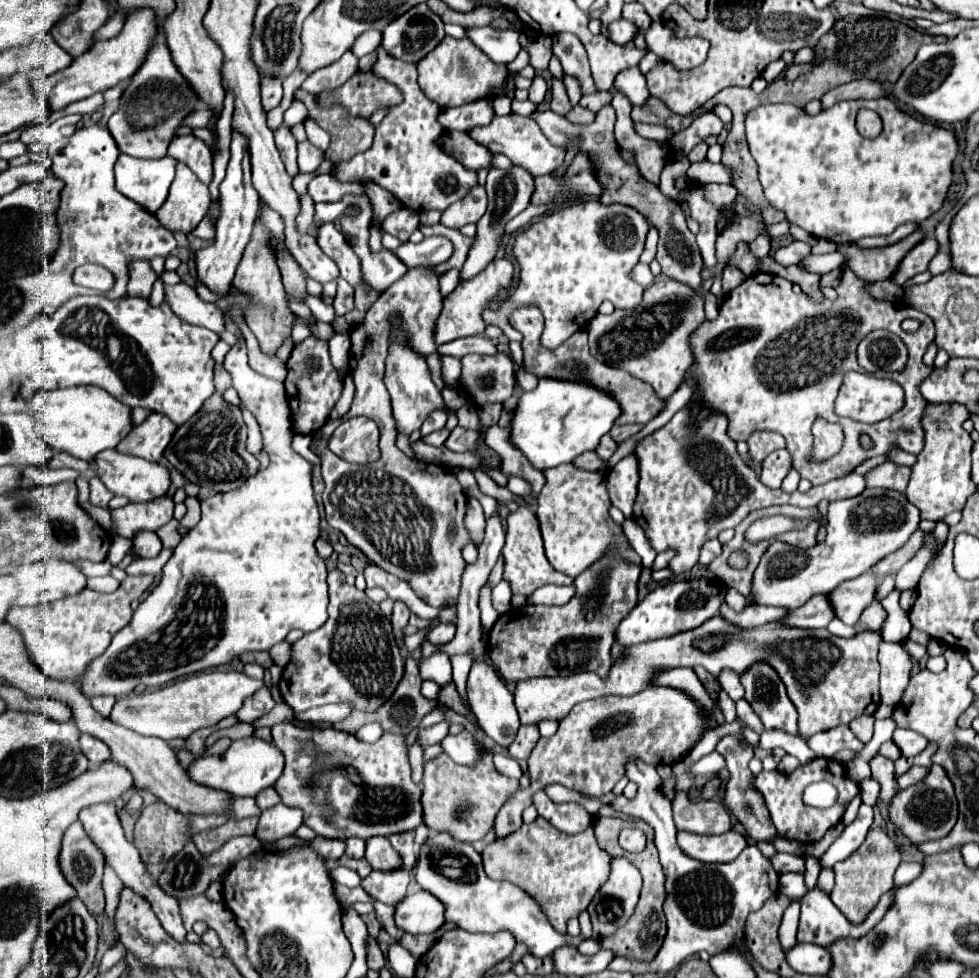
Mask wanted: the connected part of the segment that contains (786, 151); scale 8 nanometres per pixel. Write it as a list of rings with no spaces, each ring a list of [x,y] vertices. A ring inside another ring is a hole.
[[[858,99],[858,101],[840,101],[836,103],[834,107],[830,109],[824,109],[820,111],[818,115],[808,115],[802,107],[796,107],[796,105],[790,105],[790,103],[774,103],[774,105],[760,105],[756,109],[752,109],[746,117],[746,141],[748,141],[748,147],[750,147],[750,153],[752,157],[756,159],[758,167],[760,167],[760,183],[764,187],[764,195],[766,199],[770,201],[772,207],[780,209],[786,213],[786,219],[792,223],[792,225],[798,225],[802,227],[804,231],[808,231],[812,237],[818,237],[818,239],[828,239],[832,243],[838,243],[838,245],[844,245],[844,243],[856,243],[858,239],[862,237],[868,237],[868,235],[890,235],[898,225],[904,225],[908,221],[924,221],[928,219],[932,213],[936,213],[944,199],[946,199],[946,193],[952,185],[952,163],[954,159],[958,157],[958,139],[952,131],[944,129],[944,127],[938,127],[926,119],[918,119],[914,115],[908,115],[904,111],[900,111],[892,99]],[[860,109],[872,109],[880,115],[884,127],[882,127],[882,133],[876,137],[876,139],[866,139],[858,133],[856,129],[856,115]]]

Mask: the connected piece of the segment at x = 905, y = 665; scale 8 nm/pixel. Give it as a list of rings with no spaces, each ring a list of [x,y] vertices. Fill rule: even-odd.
[[[882,643],[878,661],[882,665],[880,697],[884,705],[898,705],[906,685],[910,683],[912,659],[902,643]]]

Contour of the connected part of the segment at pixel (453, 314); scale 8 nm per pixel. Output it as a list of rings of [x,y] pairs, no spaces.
[[[502,257],[502,259],[492,261],[492,265],[486,267],[474,279],[458,283],[458,287],[448,297],[444,297],[444,309],[442,309],[438,323],[436,323],[436,345],[448,343],[448,341],[454,341],[460,337],[482,335],[486,329],[482,313],[502,293],[502,289],[508,289],[512,285],[512,279],[514,279],[514,265],[508,257]]]

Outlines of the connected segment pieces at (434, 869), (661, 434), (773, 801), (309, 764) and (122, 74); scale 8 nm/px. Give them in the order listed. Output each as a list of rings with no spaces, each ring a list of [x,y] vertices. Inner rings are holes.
[[[432,833],[428,837],[428,841],[422,845],[420,849],[420,859],[418,859],[418,867],[416,867],[416,883],[424,889],[434,893],[444,905],[446,905],[446,921],[454,921],[458,923],[460,929],[466,931],[478,931],[478,933],[498,933],[498,931],[508,931],[514,935],[514,939],[522,945],[528,947],[530,955],[534,957],[546,957],[550,955],[554,949],[562,947],[562,945],[578,947],[584,938],[579,935],[572,937],[566,934],[560,934],[547,920],[542,907],[520,887],[516,887],[510,881],[494,881],[490,879],[484,869],[482,869],[482,859],[480,853],[470,845],[470,843],[460,843],[454,841],[448,833]]]
[[[692,399],[664,427],[640,439],[634,447],[640,481],[632,519],[644,529],[656,553],[672,549],[678,555],[668,563],[674,575],[690,571],[698,563],[698,553],[706,541],[718,537],[722,529],[736,527],[754,509],[782,503],[816,507],[824,499],[850,499],[866,489],[866,477],[858,473],[812,487],[806,493],[770,489],[760,483],[756,473],[738,455],[734,439],[726,433],[728,419],[724,419],[722,413],[708,413],[706,419],[696,421],[692,417],[696,409],[696,399]]]
[[[814,759],[814,761],[806,763],[806,765],[800,765],[796,771],[792,771],[788,775],[780,773],[780,771],[762,771],[762,773],[756,775],[756,787],[764,795],[766,807],[770,811],[770,819],[772,819],[774,827],[778,829],[778,833],[782,837],[786,837],[786,839],[794,839],[794,841],[800,841],[800,843],[820,841],[824,837],[824,833],[842,819],[848,803],[860,791],[858,783],[854,783],[848,777],[846,767],[842,763],[838,763],[838,761],[832,761],[832,759]],[[814,781],[828,781],[838,789],[838,801],[836,801],[834,807],[830,807],[830,809],[814,809],[814,807],[806,807],[802,803],[804,787],[808,787]]]
[[[278,723],[272,727],[272,741],[274,745],[286,755],[286,767],[282,777],[274,783],[274,789],[284,805],[298,807],[304,811],[304,825],[314,829],[320,837],[328,839],[348,839],[348,837],[374,837],[374,835],[394,835],[412,831],[422,823],[422,805],[420,795],[422,789],[412,783],[410,777],[410,763],[408,763],[408,751],[404,745],[404,735],[384,733],[376,743],[368,745],[358,739],[348,741],[352,749],[346,751],[334,751],[334,755],[318,755],[316,739],[318,731],[306,731],[298,729],[292,723]]]
[[[152,9],[134,11],[130,17],[126,17],[124,29],[120,31],[118,37],[112,37],[108,41],[96,41],[92,45],[92,49],[86,51],[84,55],[76,57],[70,67],[44,79],[44,83],[36,91],[44,93],[48,97],[48,103],[52,105],[52,111],[56,111],[56,109],[62,109],[74,101],[86,99],[94,93],[106,91],[122,81],[128,81],[142,67],[146,53],[154,45],[156,33],[158,31],[156,31],[156,23],[154,23],[154,11]]]

